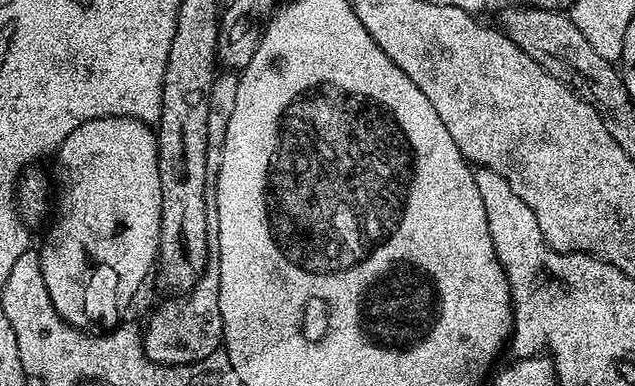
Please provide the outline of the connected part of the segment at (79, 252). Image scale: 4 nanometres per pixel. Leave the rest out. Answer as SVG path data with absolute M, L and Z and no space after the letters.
M92 118L92 122L76 126L76 130L64 138L56 159L56 184L62 189L56 192L56 207L49 221L46 241L37 249L44 286L48 286L48 298L52 298L52 306L64 322L83 330L110 330L119 323L118 315L126 304L133 302L158 259L162 209L158 138L151 125L136 118Z

